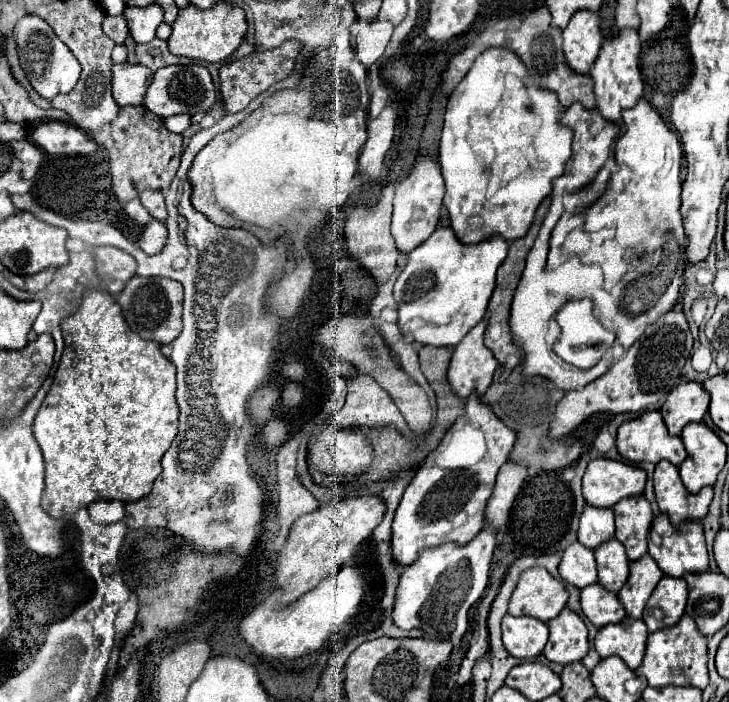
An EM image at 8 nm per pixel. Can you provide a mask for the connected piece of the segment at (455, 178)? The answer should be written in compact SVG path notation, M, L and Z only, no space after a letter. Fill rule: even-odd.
M489 48L475 60L475 64L459 82L459 86L455 88L455 92L447 102L441 144L439 144L439 164L445 178L443 204L449 210L451 228L463 244L477 244L491 236L501 236L507 242L525 236L527 228L533 222L537 206L543 202L543 198L551 194L551 180L563 174L565 164L571 158L573 132L559 124L563 108L559 106L557 96L549 90L526 87L523 83L525 77L527 70L523 62L515 56L515 52L507 48ZM471 214L479 214L485 220L485 226L481 230L469 228L467 218Z

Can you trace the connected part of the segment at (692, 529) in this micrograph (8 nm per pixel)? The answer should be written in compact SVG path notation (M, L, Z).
M659 514L653 520L653 532L657 532L661 536L661 546L657 546L649 538L649 554L655 558L655 562L663 570L663 574L679 578L687 572L703 572L709 568L709 556L707 556L707 548L705 548L705 536L703 536L701 522L691 520L687 524L673 526L667 514Z

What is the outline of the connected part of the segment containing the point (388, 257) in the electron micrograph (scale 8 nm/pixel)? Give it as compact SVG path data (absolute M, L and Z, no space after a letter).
M395 184L383 186L383 194L375 208L349 208L347 210L347 250L349 256L359 264L359 268L367 270L377 284L385 284L389 276L395 272L399 250L395 248L395 240L391 236L391 212L393 212L393 194Z

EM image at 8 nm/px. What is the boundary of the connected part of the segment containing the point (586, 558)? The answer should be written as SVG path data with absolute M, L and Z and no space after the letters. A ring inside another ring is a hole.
M573 542L563 552L563 558L559 564L559 574L565 582L569 582L577 588L585 588L585 586L597 582L597 566L595 566L593 550L585 548L579 542Z

